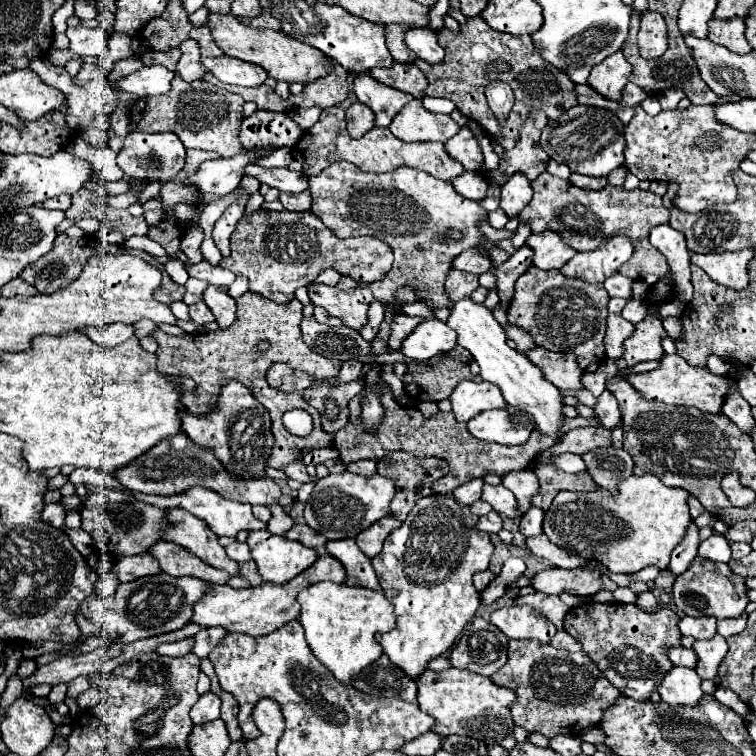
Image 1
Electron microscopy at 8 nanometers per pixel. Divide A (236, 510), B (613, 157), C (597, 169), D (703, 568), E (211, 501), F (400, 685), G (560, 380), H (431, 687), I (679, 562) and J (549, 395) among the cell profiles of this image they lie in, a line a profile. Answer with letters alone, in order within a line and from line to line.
A E
B C
D
F
G
H
I
J

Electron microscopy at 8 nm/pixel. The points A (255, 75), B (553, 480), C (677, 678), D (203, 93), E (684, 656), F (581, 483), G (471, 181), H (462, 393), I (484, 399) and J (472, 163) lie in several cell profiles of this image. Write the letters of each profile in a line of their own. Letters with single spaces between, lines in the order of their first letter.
A
B F
C
D
E
G
H I
J

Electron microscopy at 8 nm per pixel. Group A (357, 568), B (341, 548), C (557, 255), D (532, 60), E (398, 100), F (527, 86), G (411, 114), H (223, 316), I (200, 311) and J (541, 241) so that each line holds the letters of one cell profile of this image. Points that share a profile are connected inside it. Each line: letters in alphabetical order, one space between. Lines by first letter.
A B
C J
D F
E
G
H
I

